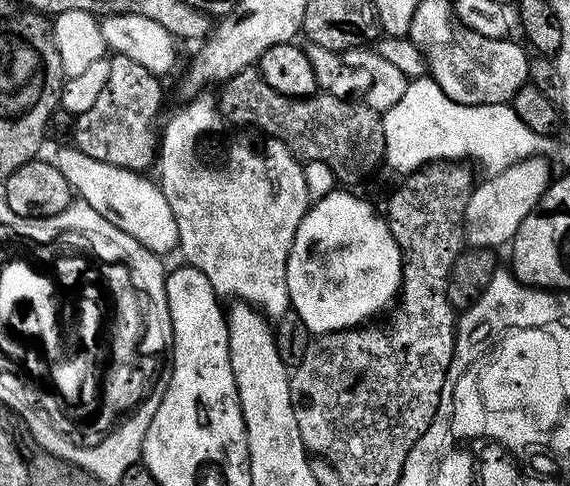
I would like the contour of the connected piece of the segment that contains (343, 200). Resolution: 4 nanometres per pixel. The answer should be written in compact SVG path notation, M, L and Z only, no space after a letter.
M334 189L327 196L312 202L297 229L297 237L289 253L287 284L290 310L297 312L313 333L346 331L348 327L374 320L371 318L378 311L386 312L396 302L399 286L403 284L403 250L397 245L386 218L375 212L369 200L351 191L354 190Z

